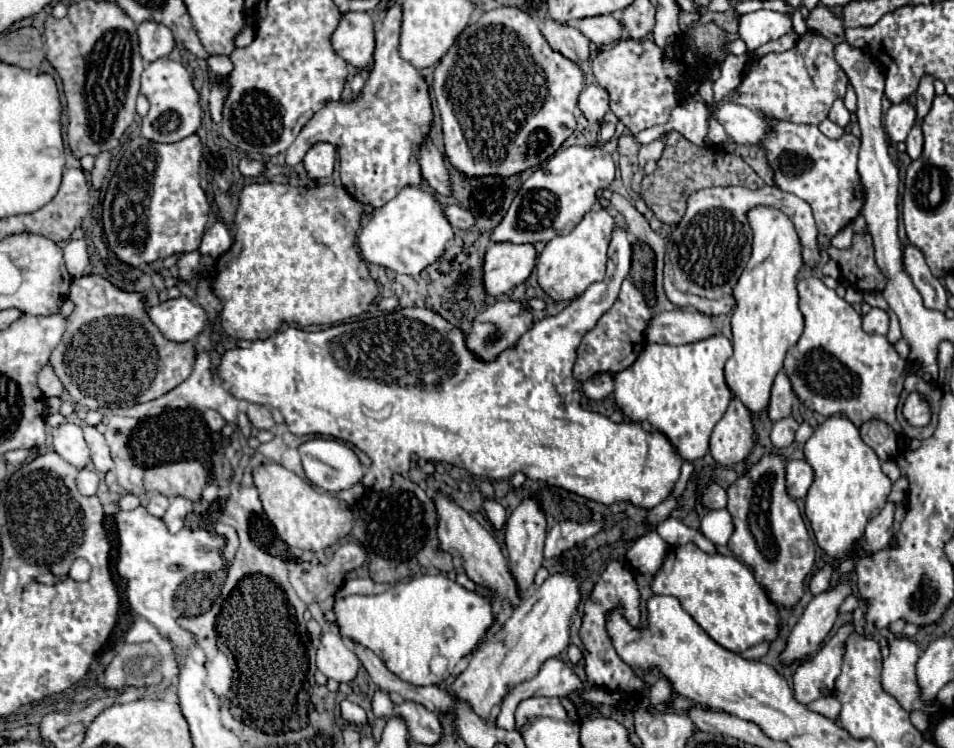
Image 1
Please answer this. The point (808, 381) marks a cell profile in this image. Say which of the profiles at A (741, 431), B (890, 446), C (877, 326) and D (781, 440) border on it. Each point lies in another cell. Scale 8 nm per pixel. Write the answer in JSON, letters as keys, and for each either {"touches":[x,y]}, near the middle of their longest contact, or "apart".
{"A":"apart","B":{"touches":[885,422]},"C":{"touches":[868,332]},"D":"apart"}

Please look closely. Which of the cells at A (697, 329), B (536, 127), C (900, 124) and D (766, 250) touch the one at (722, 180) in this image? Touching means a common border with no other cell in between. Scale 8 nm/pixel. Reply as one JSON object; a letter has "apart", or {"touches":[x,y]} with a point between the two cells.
{"A":"apart","B":"apart","C":"apart","D":"apart"}

